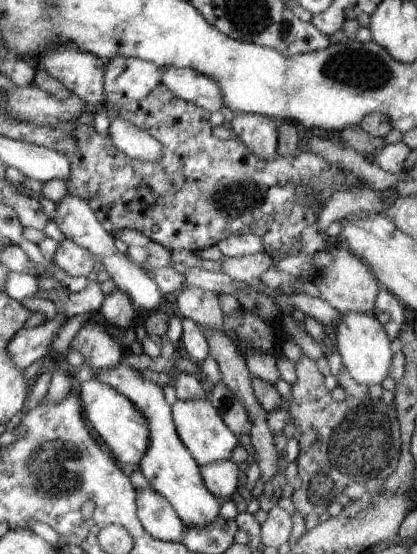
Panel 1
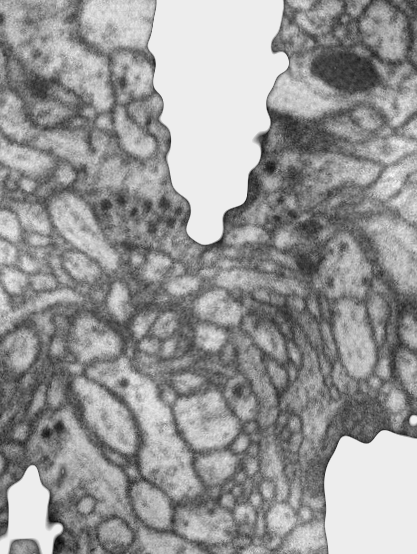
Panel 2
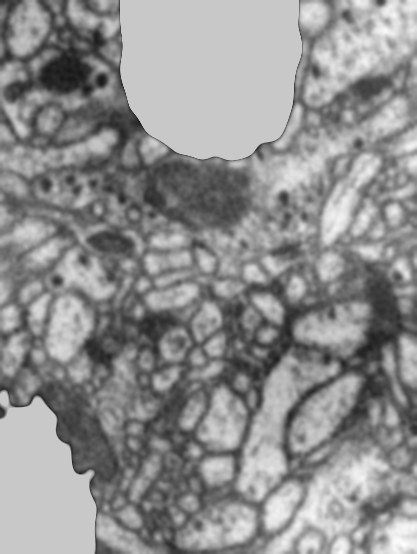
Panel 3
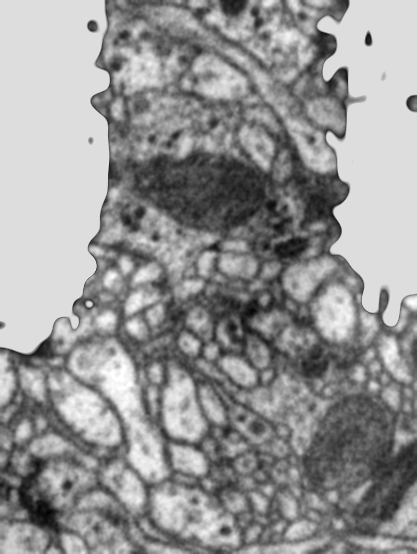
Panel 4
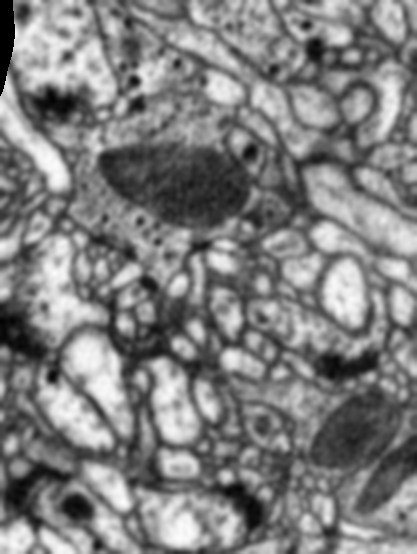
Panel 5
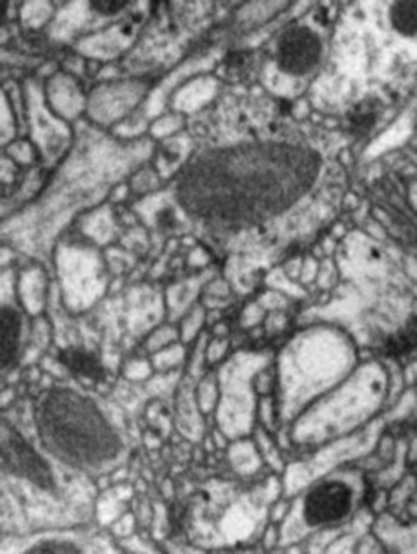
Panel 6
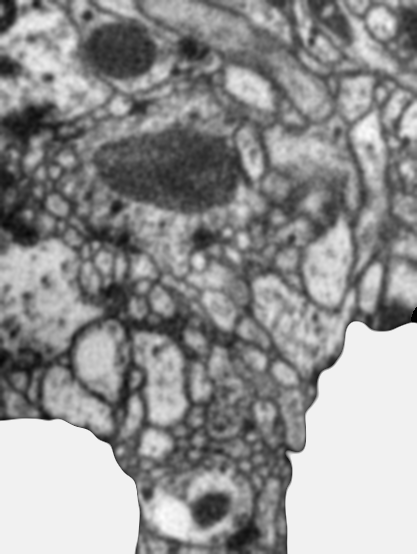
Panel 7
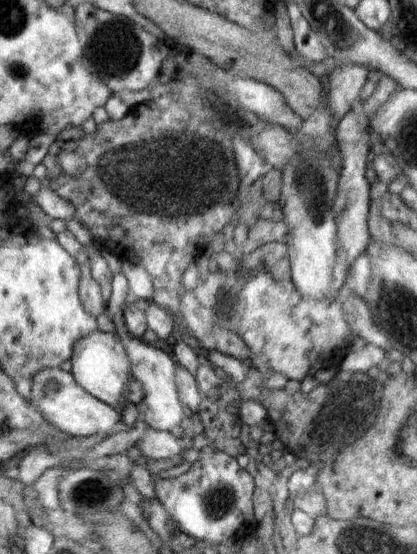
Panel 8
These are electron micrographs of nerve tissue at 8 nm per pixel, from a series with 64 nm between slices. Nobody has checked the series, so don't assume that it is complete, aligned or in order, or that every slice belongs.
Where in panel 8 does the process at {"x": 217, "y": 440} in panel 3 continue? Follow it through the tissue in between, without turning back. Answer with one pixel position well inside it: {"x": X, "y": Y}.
{"x": 152, "y": 368}

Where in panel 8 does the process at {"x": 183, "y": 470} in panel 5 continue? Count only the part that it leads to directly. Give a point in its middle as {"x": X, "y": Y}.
{"x": 158, "y": 444}

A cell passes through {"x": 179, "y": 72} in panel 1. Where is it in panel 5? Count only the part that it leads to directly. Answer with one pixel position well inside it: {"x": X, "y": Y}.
{"x": 214, "y": 86}

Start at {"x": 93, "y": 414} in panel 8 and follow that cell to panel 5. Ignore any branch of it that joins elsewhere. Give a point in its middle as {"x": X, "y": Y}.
{"x": 71, "y": 414}

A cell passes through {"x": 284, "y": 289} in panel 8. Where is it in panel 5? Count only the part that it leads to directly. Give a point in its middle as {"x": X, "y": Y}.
{"x": 334, "y": 352}

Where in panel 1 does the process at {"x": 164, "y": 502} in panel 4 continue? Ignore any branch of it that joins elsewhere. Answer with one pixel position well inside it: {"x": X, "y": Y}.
{"x": 213, "y": 541}

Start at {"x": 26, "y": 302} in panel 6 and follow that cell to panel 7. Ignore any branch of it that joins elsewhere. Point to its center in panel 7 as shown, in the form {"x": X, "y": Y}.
{"x": 371, "y": 284}

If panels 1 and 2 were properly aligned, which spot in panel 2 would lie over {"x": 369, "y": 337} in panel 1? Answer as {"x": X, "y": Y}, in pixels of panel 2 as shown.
{"x": 362, "y": 337}

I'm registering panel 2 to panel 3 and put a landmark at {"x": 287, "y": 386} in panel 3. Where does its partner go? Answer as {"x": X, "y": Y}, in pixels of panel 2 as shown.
{"x": 127, "y": 389}

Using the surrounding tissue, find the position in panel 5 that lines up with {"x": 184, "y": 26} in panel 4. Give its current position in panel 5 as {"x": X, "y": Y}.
{"x": 187, "y": 36}

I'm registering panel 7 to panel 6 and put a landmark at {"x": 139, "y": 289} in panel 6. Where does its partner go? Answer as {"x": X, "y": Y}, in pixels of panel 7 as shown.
{"x": 279, "y": 292}

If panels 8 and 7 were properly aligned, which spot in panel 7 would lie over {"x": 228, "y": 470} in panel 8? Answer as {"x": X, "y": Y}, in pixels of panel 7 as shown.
{"x": 225, "y": 474}

